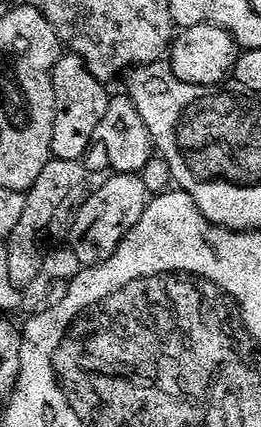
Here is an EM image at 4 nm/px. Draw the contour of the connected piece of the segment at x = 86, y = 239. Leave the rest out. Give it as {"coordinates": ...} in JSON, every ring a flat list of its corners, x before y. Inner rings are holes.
{"coordinates":[[125,171,119,175,110,175,108,181,104,181,78,206,77,211,73,212,68,228,68,236,70,235,68,245,76,253,79,264,82,267,91,267,108,257,112,257,112,253,116,253,116,245,120,245,120,241,130,232,132,225,136,225,136,221,140,221,140,213,144,213,147,202,148,192,141,174]]}

